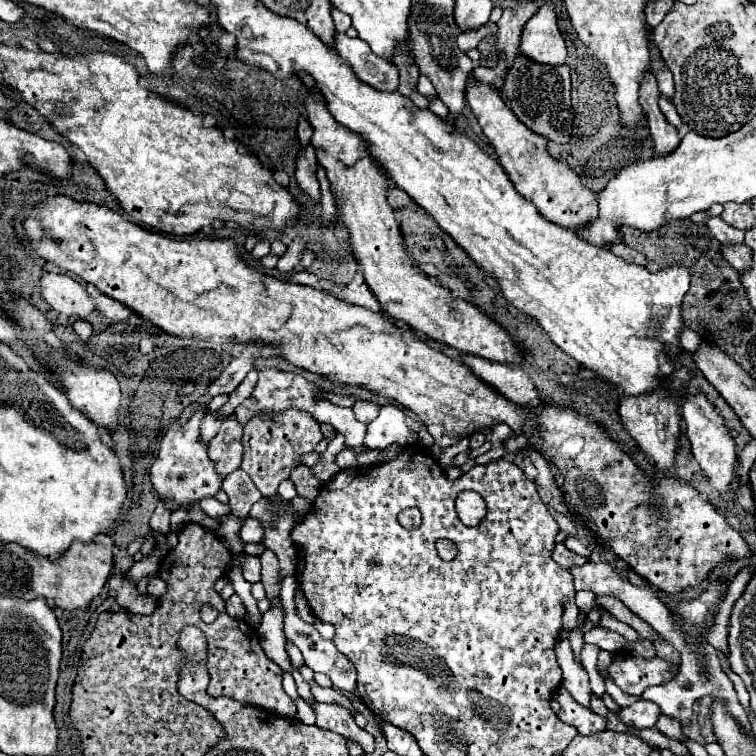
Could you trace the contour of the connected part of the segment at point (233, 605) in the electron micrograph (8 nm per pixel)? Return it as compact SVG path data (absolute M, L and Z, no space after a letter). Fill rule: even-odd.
M233 594L226 602L225 602L226 612L232 618L240 618L243 619L246 615L246 610L243 605L242 600L236 594Z

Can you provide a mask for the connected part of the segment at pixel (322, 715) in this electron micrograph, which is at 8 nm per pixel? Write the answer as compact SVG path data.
M314 700L314 712L318 716L316 724L328 730L338 732L340 736L358 742L364 748L364 754L370 754L375 749L375 738L372 734L368 734L364 728L358 728L354 718L350 716L350 712L342 706L336 704L320 704Z

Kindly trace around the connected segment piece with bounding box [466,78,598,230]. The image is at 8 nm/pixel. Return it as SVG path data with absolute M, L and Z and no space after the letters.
M470 78L466 86L466 102L478 118L482 132L494 146L498 160L510 176L518 194L530 200L544 218L558 226L576 230L598 216L596 194L584 188L580 178L570 168L566 168L562 160L554 160L548 154L546 138L536 136L536 132L530 132L526 126L522 126L522 122L512 114L512 110L506 106L500 92L494 90L492 84Z

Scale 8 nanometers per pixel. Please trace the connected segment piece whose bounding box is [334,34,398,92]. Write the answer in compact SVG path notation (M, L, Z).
M338 34L334 40L336 52L348 62L358 80L370 84L376 90L394 92L398 88L398 70L394 64L374 56L360 38L350 38L346 34Z

